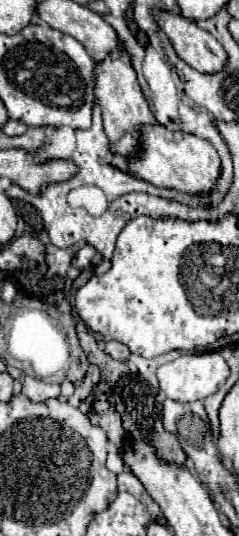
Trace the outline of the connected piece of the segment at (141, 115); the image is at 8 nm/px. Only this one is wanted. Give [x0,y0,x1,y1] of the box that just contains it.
[95,49,157,157]

